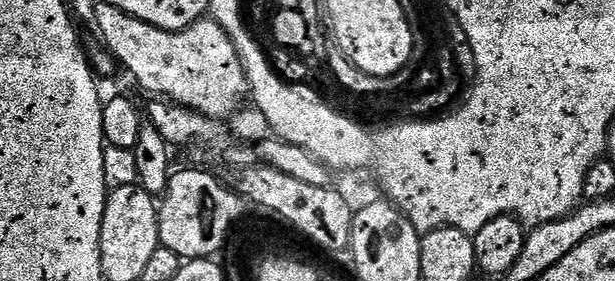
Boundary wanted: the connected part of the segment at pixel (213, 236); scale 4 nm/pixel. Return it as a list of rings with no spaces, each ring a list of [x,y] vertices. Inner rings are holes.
[[[181,170],[172,173],[169,186],[157,207],[159,240],[162,246],[171,248],[175,256],[183,260],[212,259],[217,246],[232,219],[241,214],[241,195],[229,190],[213,174],[205,170]],[[209,228],[209,229],[208,229]]]

